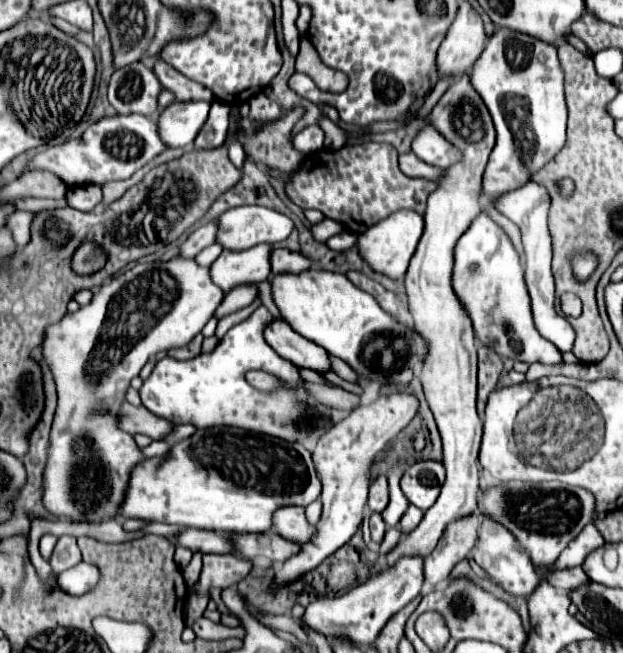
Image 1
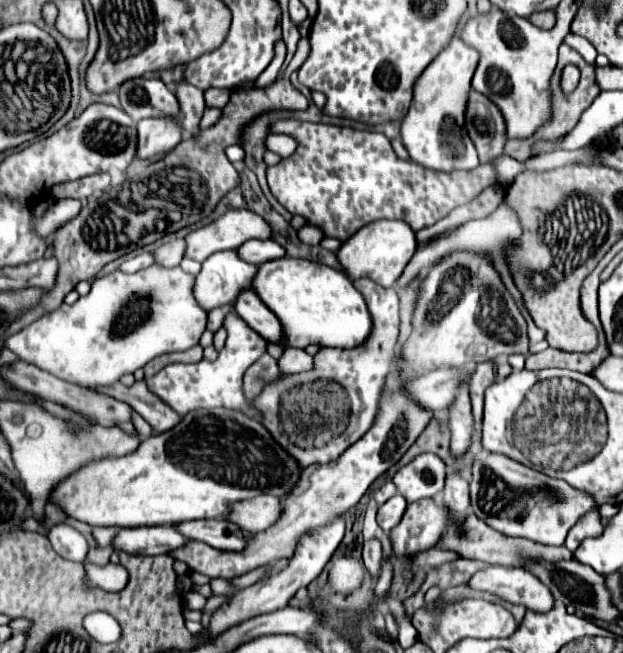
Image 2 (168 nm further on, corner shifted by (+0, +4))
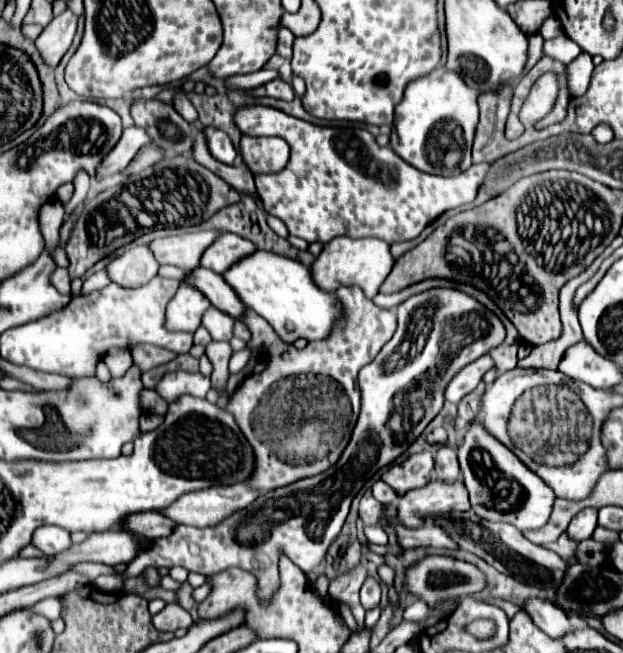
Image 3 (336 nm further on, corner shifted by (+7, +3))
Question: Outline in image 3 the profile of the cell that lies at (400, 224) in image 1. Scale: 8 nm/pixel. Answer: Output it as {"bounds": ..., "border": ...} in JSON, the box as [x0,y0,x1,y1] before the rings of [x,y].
{"bounds":[312,236,394,298],"border":[[[338,236],[330,240],[316,262],[312,264],[312,276],[314,282],[328,292],[336,292],[340,286],[360,286],[368,298],[374,298],[384,282],[384,278],[390,274],[394,266],[394,256],[390,252],[390,244],[380,238],[348,238]]]}

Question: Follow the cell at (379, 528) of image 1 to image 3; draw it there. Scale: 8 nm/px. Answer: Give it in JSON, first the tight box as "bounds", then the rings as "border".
{"bounds":[360,576,380,610],"border":[[[372,576],[366,578],[366,582],[364,582],[362,590],[360,590],[360,600],[362,600],[362,606],[366,610],[378,606],[378,602],[380,602],[380,584]]]}

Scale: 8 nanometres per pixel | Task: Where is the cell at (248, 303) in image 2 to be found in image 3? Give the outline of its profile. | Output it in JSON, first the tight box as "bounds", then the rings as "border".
{"bounds":[186,268,246,320],"border":[[[196,268],[186,276],[186,280],[190,280],[218,310],[226,312],[228,316],[232,316],[236,320],[244,318],[246,306],[234,294],[232,286],[228,286],[224,276],[220,276],[216,272],[208,272],[206,268]]]}

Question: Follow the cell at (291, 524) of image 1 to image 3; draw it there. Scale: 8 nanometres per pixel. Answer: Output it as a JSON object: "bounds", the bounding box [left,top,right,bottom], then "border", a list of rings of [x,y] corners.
{"bounds":[162,484,260,528],"border":[[[248,484],[216,486],[180,496],[170,508],[162,510],[162,514],[178,524],[206,528],[220,524],[224,518],[232,516],[232,512],[240,512],[240,508],[246,508],[258,496],[260,490]]]}

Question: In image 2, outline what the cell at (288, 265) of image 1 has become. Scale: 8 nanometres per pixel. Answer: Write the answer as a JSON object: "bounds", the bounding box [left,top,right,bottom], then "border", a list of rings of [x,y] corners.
{"bounds":[235,239,285,265],"border":[[[251,239],[247,243],[243,243],[239,249],[235,249],[235,253],[239,255],[239,259],[253,263],[253,265],[261,265],[265,261],[273,261],[285,255],[283,247],[279,247],[279,243],[275,243],[273,239],[267,241],[259,241],[259,239]]]}

